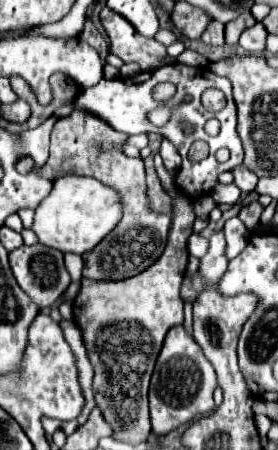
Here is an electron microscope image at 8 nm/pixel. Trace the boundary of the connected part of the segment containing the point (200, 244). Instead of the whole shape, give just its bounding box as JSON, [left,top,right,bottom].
[188,234,208,258]

